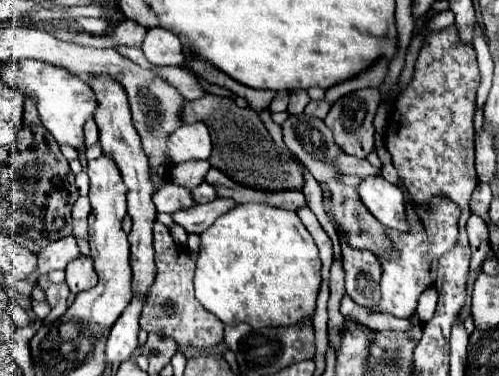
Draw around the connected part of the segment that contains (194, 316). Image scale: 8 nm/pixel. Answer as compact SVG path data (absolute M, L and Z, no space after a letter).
M157 222L153 232L155 232L153 244L155 244L157 276L147 292L147 300L141 312L141 328L147 332L155 330L171 336L179 344L179 348L187 346L207 348L219 344L223 340L223 324L211 312L207 312L193 294L195 264L189 260L189 250L173 242L167 226Z

